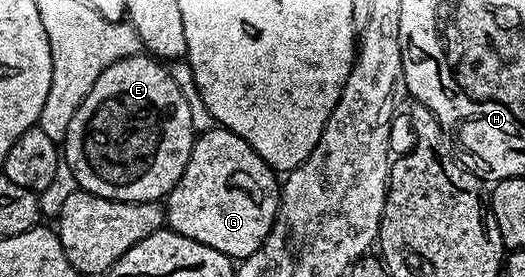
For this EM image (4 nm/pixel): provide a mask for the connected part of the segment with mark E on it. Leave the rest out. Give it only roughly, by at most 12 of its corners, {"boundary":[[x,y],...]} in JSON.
{"boundary":[[111,64],[71,116],[80,189],[156,202],[195,131],[172,73]]}

